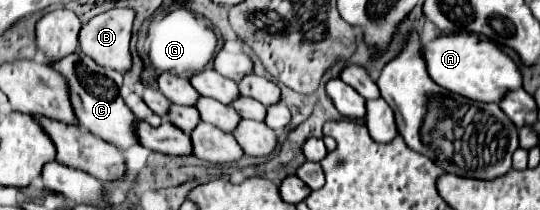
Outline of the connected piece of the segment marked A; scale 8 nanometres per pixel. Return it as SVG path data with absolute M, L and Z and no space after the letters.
M475 33L439 35L421 47L429 77L443 89L459 93L473 101L499 103L507 91L521 87L521 73L517 65L495 43Z

